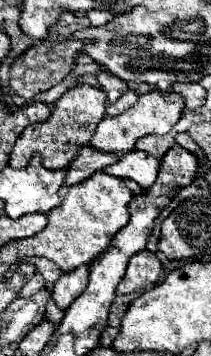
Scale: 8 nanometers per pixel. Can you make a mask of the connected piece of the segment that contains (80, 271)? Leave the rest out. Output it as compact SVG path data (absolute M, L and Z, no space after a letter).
M80 264L76 270L62 274L58 278L58 282L54 284L54 300L60 308L68 308L70 302L80 296L80 292L84 292L84 288L88 286L88 272L90 266L88 264Z

